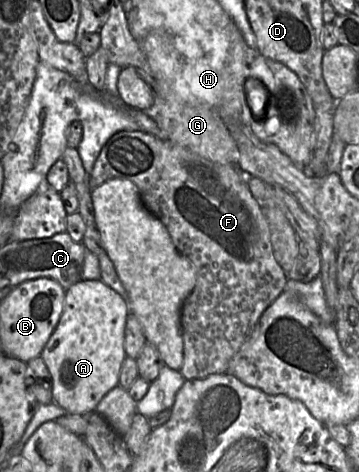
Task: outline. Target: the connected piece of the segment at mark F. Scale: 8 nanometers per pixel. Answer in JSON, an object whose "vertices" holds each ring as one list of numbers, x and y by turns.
{"vertices":[[122,131,113,135,102,148,94,169,89,174,89,187,91,190,94,190,112,179,128,180,137,186,144,206,164,224,177,250,189,259,196,268,197,280,195,288,184,302,181,312,185,353,184,365,181,371,182,376,186,380,202,380,212,375,226,374,233,356,252,335,264,312,285,291,288,282,285,271,275,258,269,224,261,206,250,191,247,175,241,171,237,164,217,164,211,162,168,139,161,139,144,132]]}

